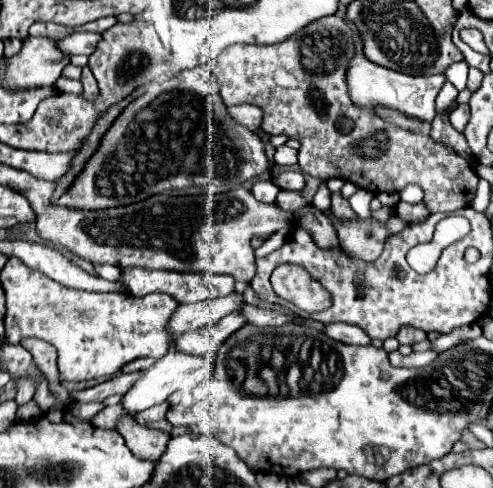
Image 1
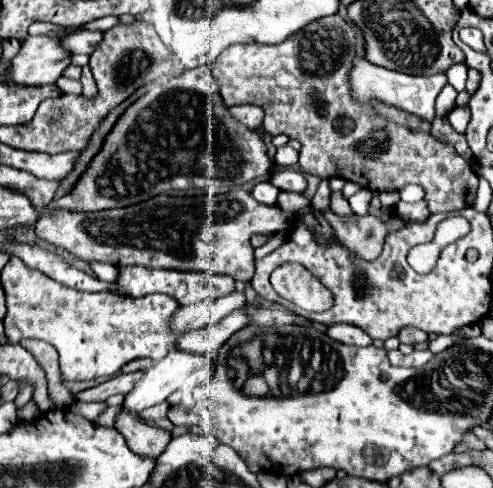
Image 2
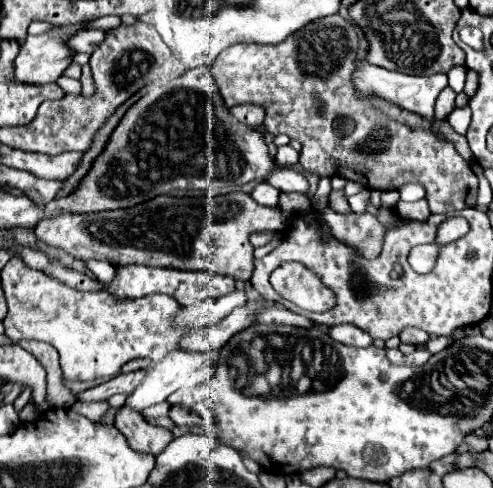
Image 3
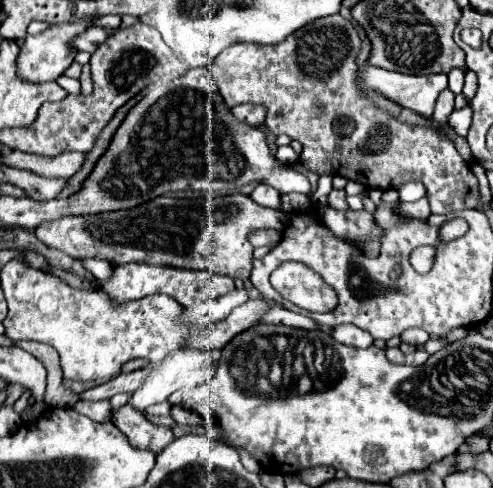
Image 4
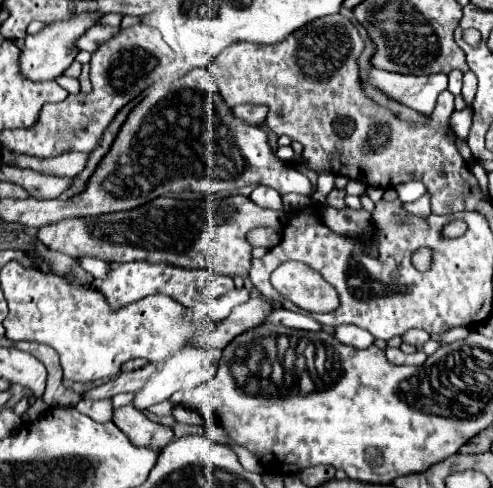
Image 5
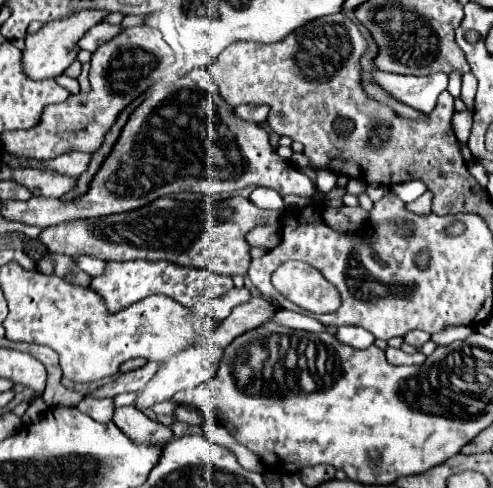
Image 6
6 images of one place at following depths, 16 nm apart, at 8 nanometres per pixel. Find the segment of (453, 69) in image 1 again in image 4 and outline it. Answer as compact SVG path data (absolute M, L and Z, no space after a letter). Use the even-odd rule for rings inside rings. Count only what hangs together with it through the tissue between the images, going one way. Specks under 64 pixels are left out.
M454 68L450 74L448 74L448 88L454 92L454 94L460 94L462 92L462 86L464 86L464 72L460 68Z

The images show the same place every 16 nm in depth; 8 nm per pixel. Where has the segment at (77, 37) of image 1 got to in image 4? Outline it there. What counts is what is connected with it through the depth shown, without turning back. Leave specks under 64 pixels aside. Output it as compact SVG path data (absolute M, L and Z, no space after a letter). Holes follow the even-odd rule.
M92 26L88 28L84 34L80 34L76 40L74 40L74 48L76 50L84 50L84 52L94 52L106 38L112 36L112 32L116 32L116 28L102 28L102 26Z

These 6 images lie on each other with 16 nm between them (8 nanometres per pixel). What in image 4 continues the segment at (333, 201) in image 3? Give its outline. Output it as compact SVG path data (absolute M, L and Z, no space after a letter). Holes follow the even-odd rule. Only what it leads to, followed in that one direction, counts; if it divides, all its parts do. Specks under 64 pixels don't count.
M332 190L332 192L328 194L328 206L336 208L336 210L348 210L346 192L344 192L344 190Z

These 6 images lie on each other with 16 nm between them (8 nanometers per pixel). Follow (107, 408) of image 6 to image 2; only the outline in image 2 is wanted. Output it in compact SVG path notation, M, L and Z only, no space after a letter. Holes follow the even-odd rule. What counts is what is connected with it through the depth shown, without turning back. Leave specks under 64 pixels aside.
M90 402L90 404L73 404L71 406L71 410L74 411L74 413L84 416L84 418L88 418L88 420L96 420L104 410L108 408L108 404L106 402Z

